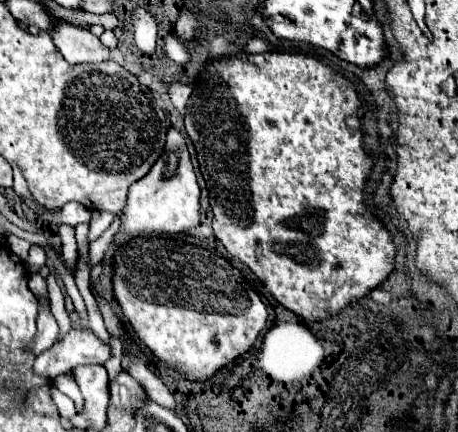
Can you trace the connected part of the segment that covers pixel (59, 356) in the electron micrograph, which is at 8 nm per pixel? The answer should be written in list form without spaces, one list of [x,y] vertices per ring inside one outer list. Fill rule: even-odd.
[[[72,329],[62,341],[56,341],[48,351],[36,357],[34,373],[46,379],[56,379],[58,375],[84,363],[104,365],[110,355],[110,343],[104,343],[92,331]]]

